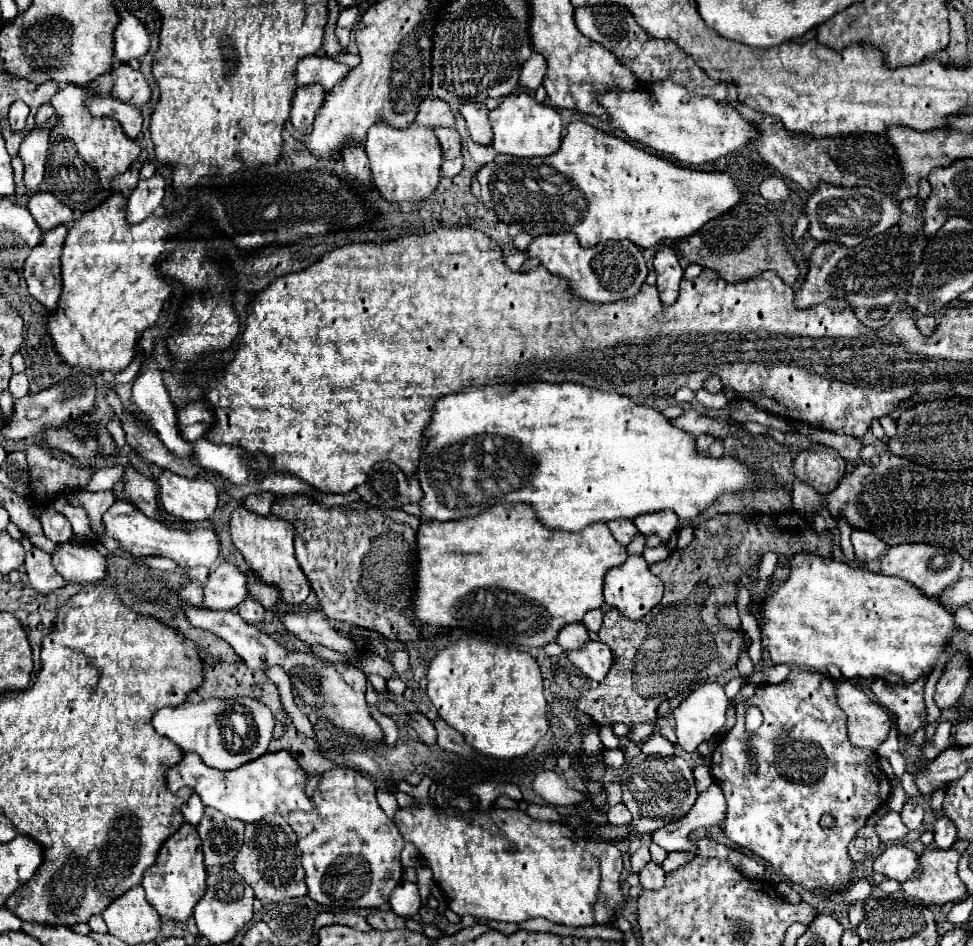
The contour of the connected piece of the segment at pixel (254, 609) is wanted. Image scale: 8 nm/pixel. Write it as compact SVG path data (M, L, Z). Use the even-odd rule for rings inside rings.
M245 599L245 603L241 603L237 607L237 613L247 621L247 623L259 623L265 619L265 609L255 601L255 599Z

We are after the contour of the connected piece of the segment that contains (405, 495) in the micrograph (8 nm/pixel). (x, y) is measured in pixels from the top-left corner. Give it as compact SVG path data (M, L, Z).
M387 465L377 475L369 477L363 485L355 487L359 497L377 509L403 509L409 503L423 499L419 481L411 481L395 465Z

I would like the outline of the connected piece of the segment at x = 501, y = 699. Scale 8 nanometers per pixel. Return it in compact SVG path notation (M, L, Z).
M459 639L453 645L447 645L427 667L427 695L447 725L463 733L465 741L479 753L495 759L523 757L549 731L541 669L529 653L517 649L479 639Z

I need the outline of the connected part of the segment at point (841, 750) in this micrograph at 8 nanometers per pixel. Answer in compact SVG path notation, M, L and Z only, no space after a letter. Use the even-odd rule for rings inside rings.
M793 669L789 677L779 685L757 687L751 699L737 705L735 727L723 737L723 741L711 755L711 775L723 789L727 801L723 835L737 847L743 847L771 863L771 867L791 883L819 893L845 891L853 881L853 861L847 853L847 845L855 837L855 831L865 825L867 817L891 792L890 779L882 772L877 775L877 755L873 751L857 749L849 741L845 713L837 703L835 681L827 673L799 669ZM751 705L759 707L763 713L763 725L753 735L745 733L745 709ZM745 747L751 747L755 751L759 765L755 773L749 769ZM823 813L833 815L835 827L823 829L819 825Z

